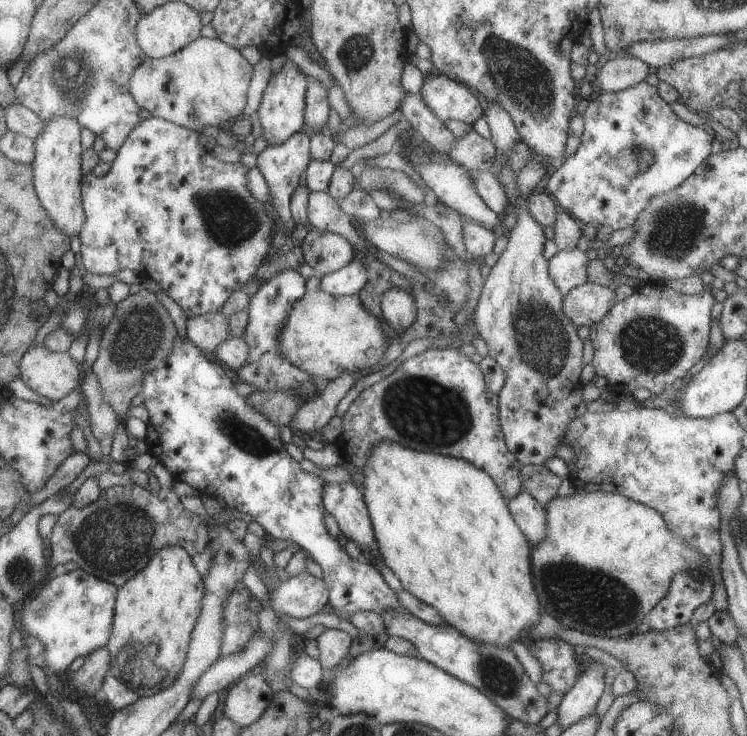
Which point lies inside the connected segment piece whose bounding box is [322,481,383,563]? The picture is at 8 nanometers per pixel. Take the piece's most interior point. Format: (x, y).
(345, 502)

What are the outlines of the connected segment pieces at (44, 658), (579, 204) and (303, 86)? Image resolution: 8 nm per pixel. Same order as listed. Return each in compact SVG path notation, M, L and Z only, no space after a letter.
M82 569L68 573L55 572L50 580L44 584L36 596L24 600L24 609L21 613L21 630L26 632L28 639L38 640L43 643L44 650L39 657L39 664L50 672L65 677L69 673L70 664L77 658L87 657L96 652L98 648L107 646L113 629L115 602L118 587L111 582L106 582L97 576L92 576Z
M648 82L618 91L604 92L590 101L582 112L584 132L581 143L574 155L556 172L550 173L546 188L551 196L572 216L584 225L608 225L613 230L628 228L636 224L638 214L648 208L650 200L658 194L666 194L680 186L710 156L715 135L704 126L694 126L681 120L665 100L658 94L657 87Z
M290 59L285 62L279 72L274 72L270 77L270 82L264 91L257 110L262 133L268 145L282 144L292 134L296 134L296 132L305 128L305 98L308 90L308 79L309 77Z

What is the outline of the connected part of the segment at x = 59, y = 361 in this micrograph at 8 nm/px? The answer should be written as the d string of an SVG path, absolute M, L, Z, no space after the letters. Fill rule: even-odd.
M42 342L22 356L19 377L30 390L56 402L80 385L83 371L68 351L50 352Z

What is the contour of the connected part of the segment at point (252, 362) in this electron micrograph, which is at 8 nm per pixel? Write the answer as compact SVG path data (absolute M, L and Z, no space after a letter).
M284 270L270 280L263 281L257 294L252 296L249 303L249 322L244 333L244 342L248 344L248 360L246 364L232 373L236 381L246 382L257 388L257 391L278 392L278 390L292 390L298 398L304 402L314 400L314 396L322 394L326 380L318 376L312 376L310 372L294 366L288 358L280 354L278 348L278 334L288 322L288 316L294 308L294 304L306 294L306 280L296 270Z

